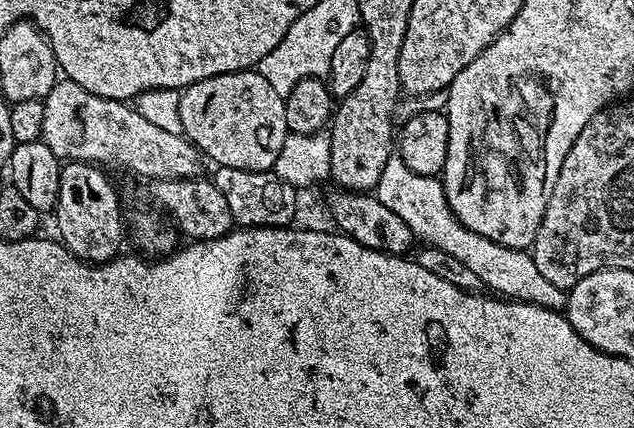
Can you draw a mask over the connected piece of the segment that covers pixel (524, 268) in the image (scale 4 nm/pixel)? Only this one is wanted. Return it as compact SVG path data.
M393 155L393 205L387 206L395 211L403 223L407 223L418 242L434 245L437 249L447 251L447 255L459 259L475 275L479 275L482 286L494 294L510 301L526 301L539 307L547 307L558 311L564 310L566 290L555 287L535 267L532 252L503 247L503 243L495 243L483 235L475 235L451 211L447 203L445 186L437 177L419 175L403 163L399 155Z

